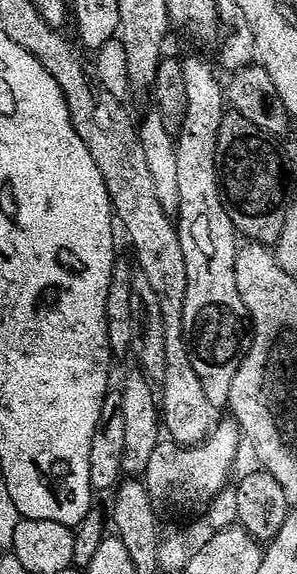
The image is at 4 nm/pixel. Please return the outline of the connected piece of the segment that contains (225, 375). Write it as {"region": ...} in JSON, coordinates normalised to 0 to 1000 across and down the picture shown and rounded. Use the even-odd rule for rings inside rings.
{"region":[[[616,96],[609,106],[620,152],[640,167],[640,188],[620,192],[620,213],[586,246],[606,322],[593,395],[633,470],[633,505],[620,512],[620,589],[646,638],[673,666],[687,666],[687,683],[717,704],[747,707],[764,702],[795,638],[808,638],[822,617],[842,608],[848,584],[828,535],[822,526],[808,526],[795,505],[788,451],[808,425],[781,380],[768,380],[768,366],[754,366],[747,328],[734,322],[727,233],[741,233],[754,193],[754,146],[721,127],[724,113],[707,113],[687,99]]]}

